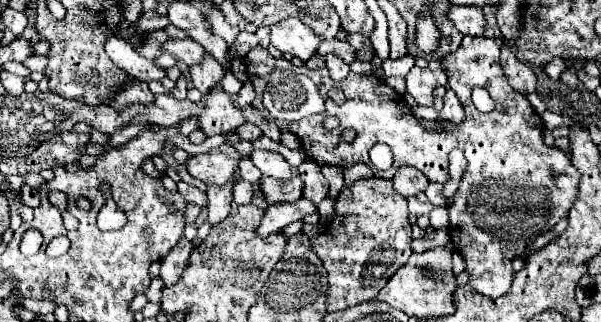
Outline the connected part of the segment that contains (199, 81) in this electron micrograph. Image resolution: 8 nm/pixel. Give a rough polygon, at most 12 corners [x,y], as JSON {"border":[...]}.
{"border":[[210,53],[190,67],[190,81],[200,93],[216,87],[224,67]]}

